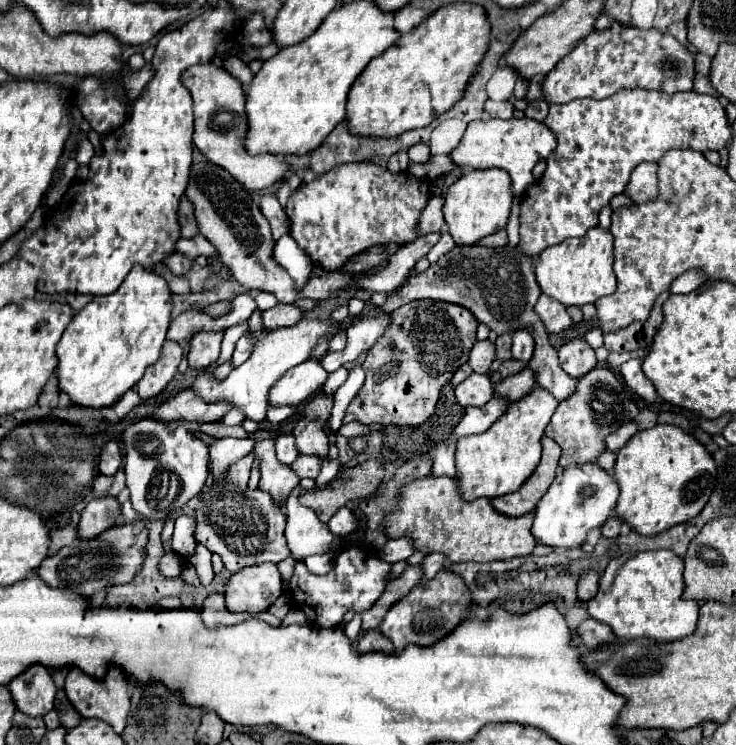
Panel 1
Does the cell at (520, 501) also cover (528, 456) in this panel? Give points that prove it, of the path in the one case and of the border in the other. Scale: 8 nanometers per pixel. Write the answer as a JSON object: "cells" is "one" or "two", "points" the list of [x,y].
{"cells":"two","points":[[490,500],[502,495],[515,493],[529,480],[530,475],[536,470],[541,461],[542,439],[545,436]]}

